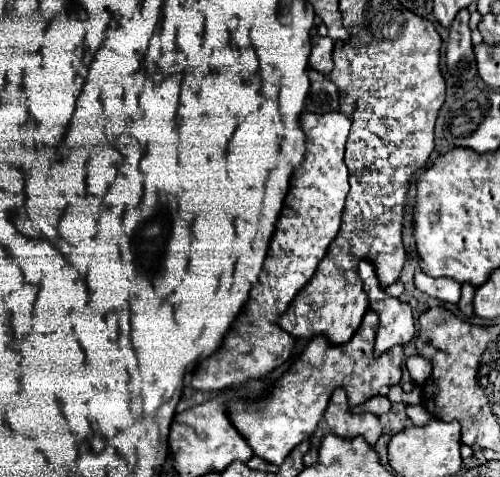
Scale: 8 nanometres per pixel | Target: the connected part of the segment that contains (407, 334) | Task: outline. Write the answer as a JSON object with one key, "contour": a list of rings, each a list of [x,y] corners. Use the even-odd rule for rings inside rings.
{"contour":[[[363,259],[359,263],[359,275],[365,283],[365,291],[369,293],[369,307],[379,313],[375,355],[385,353],[393,345],[409,343],[415,335],[411,305],[385,293],[377,279],[377,271],[369,259]]]}

